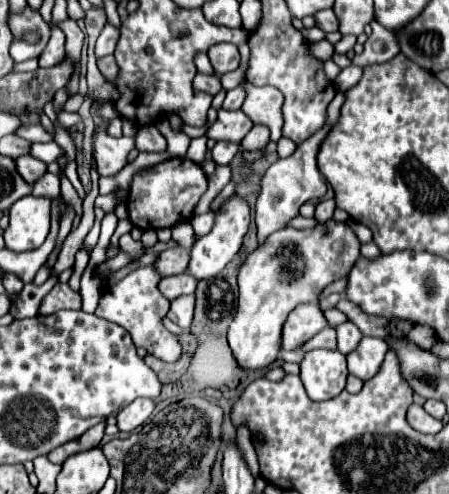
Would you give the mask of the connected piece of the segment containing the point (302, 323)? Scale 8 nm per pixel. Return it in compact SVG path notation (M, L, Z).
M305 303L305 305L295 307L283 325L281 349L283 351L299 349L323 327L327 327L327 321L317 303Z

